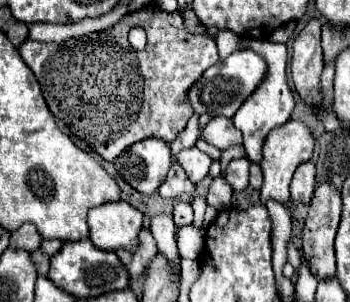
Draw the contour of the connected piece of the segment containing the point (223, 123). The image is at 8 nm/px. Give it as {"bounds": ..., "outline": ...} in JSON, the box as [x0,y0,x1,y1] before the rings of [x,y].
{"bounds":[203,117,243,149],"outline":[[[213,117],[203,129],[203,137],[217,149],[229,149],[233,145],[243,145],[243,133],[233,125],[229,117]]]}

